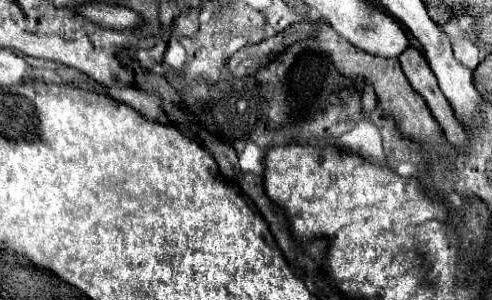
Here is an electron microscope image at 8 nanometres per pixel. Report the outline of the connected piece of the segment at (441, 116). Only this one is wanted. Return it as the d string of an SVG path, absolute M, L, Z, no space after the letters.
M407 46L401 54L399 54L399 64L409 80L409 84L425 98L429 110L433 112L435 120L441 124L445 138L457 146L457 148L465 148L467 144L467 136L461 128L461 124L455 120L451 106L447 104L447 98L443 96L437 79L433 74L424 54L413 46Z

